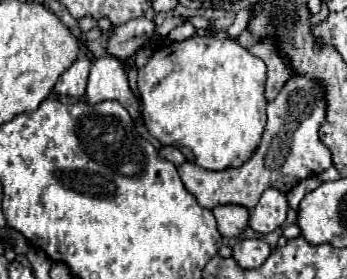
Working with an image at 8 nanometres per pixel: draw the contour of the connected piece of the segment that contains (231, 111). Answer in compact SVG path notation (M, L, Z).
M194 37L194 39L180 41L180 43L164 45L162 49L158 49L148 59L148 63L142 69L138 69L138 95L140 95L140 101L142 101L144 125L146 125L148 133L152 137L156 137L162 145L172 145L172 147L180 149L184 153L184 157L190 163L196 163L198 167L204 167L204 169L210 169L210 171L224 171L224 169L230 169L230 167L240 167L250 159L250 155L256 151L256 147L260 145L260 139L262 139L262 131L264 131L264 125L266 125L266 103L268 103L266 97L264 97L264 83L266 83L266 65L264 65L264 61L250 55L248 49L244 49L242 45L238 45L232 39Z

